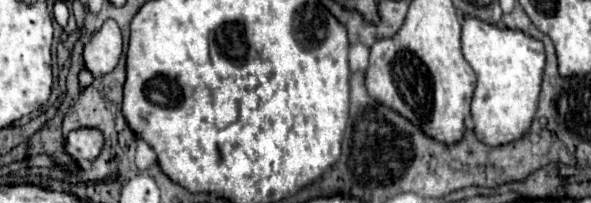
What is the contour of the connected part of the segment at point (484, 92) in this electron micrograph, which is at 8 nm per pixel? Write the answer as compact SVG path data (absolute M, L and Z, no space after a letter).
M472 16L462 18L462 54L476 72L476 88L472 96L474 132L488 146L512 142L528 132L536 112L542 68L544 44L538 38L524 34L520 28L506 28L502 24L488 24Z

